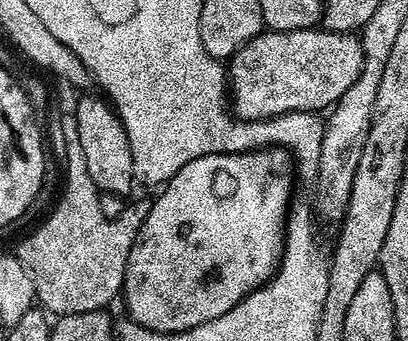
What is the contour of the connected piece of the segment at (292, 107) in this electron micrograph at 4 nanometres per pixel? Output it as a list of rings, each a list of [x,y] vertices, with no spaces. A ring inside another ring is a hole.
[[[324,27],[278,33],[262,31],[228,62],[231,109],[243,121],[268,121],[284,113],[325,111],[336,105],[362,71],[363,47],[354,34],[332,33]]]

